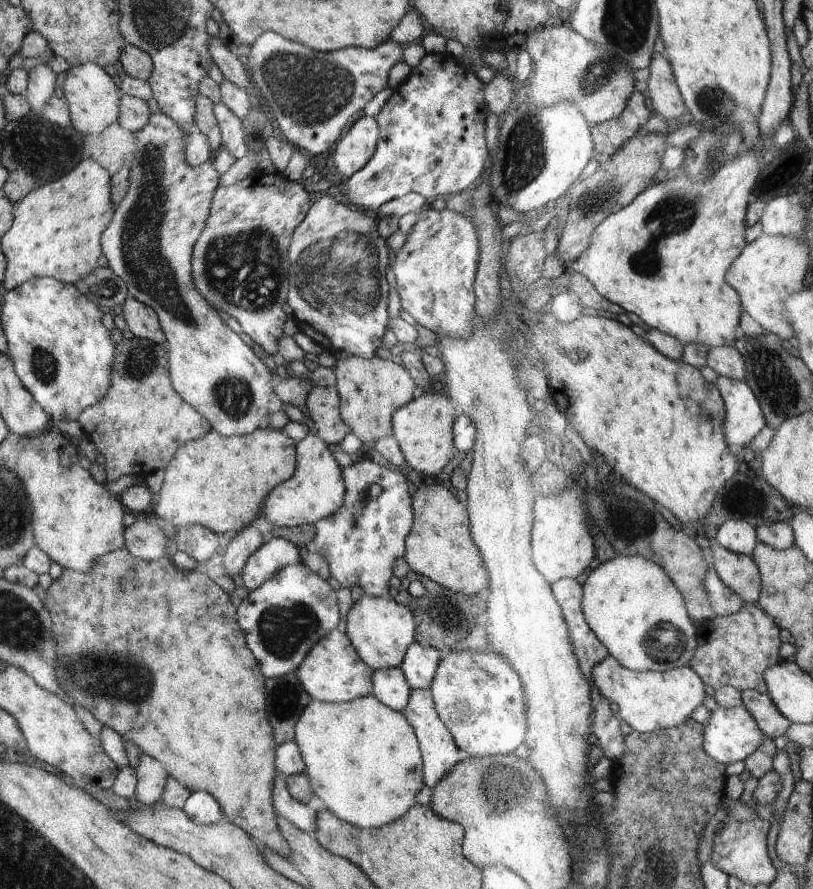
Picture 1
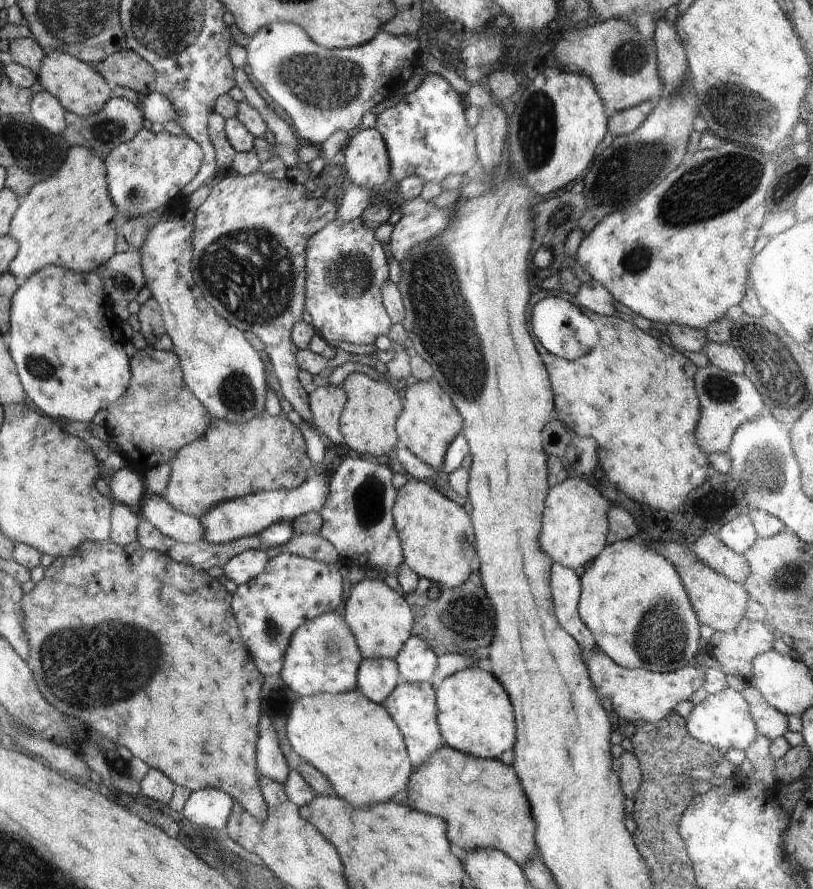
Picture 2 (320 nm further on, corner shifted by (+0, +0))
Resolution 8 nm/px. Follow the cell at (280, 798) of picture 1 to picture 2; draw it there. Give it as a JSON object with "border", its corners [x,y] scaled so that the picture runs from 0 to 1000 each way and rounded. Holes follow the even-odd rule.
{"border":[[[322,805],[317,814],[315,857],[317,857],[319,872],[351,883],[357,866],[344,844],[337,814],[330,805]]]}

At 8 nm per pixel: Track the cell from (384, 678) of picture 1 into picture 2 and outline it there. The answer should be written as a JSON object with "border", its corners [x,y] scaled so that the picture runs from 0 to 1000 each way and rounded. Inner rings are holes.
{"border":[[[448,741],[442,751],[440,774],[464,792],[471,792],[493,767],[486,742]]]}

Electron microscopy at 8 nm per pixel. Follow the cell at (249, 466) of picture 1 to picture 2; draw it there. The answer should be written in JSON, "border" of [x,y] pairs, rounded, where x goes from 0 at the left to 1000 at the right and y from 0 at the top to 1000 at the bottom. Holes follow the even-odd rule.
{"border":[[[325,462],[310,472],[310,477],[280,477],[273,472],[266,472],[261,481],[256,481],[256,490],[251,495],[241,495],[240,498],[225,503],[215,513],[210,522],[208,542],[202,556],[202,562],[221,577],[248,583],[260,571],[280,562],[293,561],[319,552],[337,552],[346,550],[368,549],[380,538],[385,524],[378,513],[376,497],[369,488],[369,484],[354,470],[333,468]]]}

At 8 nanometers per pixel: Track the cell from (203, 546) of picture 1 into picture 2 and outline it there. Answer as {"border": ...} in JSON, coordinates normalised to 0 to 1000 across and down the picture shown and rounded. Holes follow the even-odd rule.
{"border":[[[185,558],[177,561],[170,573],[189,594],[202,604],[207,603],[219,611],[239,612],[251,606],[251,592],[245,584],[221,577],[214,573],[202,559]]]}

